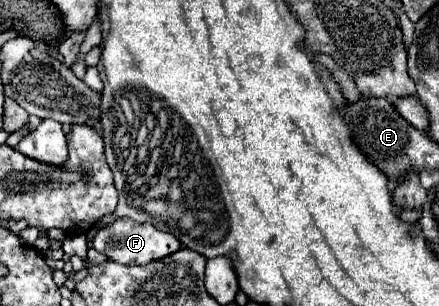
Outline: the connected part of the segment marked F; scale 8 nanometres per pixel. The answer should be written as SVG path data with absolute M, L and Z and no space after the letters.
M118 219L116 223L100 229L94 237L94 249L104 253L110 261L124 263L124 265L146 265L154 259L162 259L182 247L182 243L172 235L158 231L152 223L136 223L132 219Z

